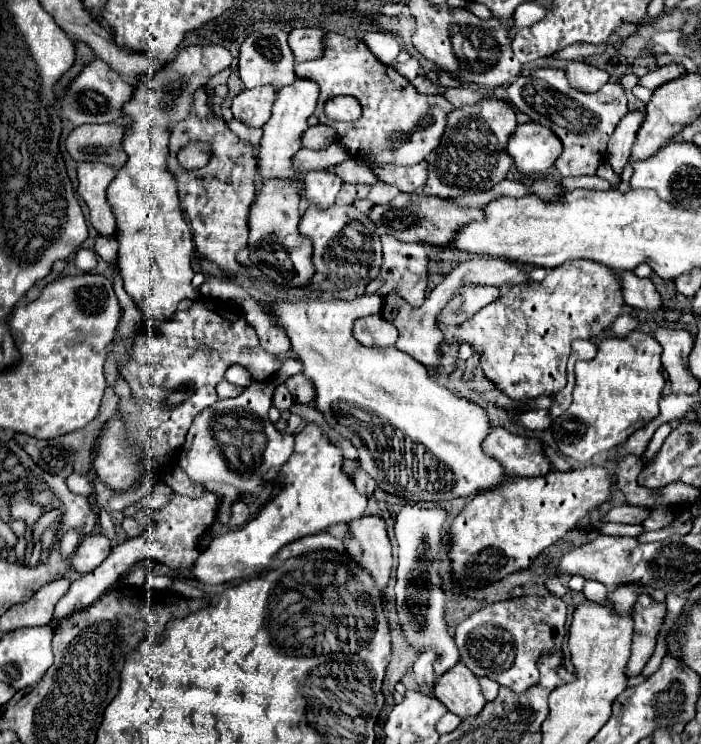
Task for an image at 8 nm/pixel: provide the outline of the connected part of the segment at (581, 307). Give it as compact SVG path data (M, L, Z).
M566 261L566 265L560 265L558 269L552 269L548 271L546 279L542 283L526 283L526 285L514 285L510 287L506 293L500 295L498 301L486 305L486 309L480 309L474 317L468 319L468 325L460 327L454 335L452 341L460 339L462 343L468 343L472 345L472 349L476 349L480 355L482 355L482 367L484 367L484 373L488 379L492 379L496 383L496 387L500 391L504 391L510 399L514 401L524 401L524 399L532 399L532 397L540 397L540 395L554 395L558 391L564 389L566 385L566 361L568 361L568 355L570 355L570 343L574 339L592 339L596 335L600 335L602 331L606 331L610 327L610 323L622 313L622 307L624 307L624 297L622 297L622 285L620 285L620 275L612 269L606 269L606 265L598 265L596 261Z

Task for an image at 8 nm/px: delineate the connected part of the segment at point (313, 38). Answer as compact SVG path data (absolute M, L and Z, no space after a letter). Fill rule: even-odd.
M316 27L292 29L288 35L288 45L294 53L294 63L322 57L322 35L324 35L324 31L320 31Z

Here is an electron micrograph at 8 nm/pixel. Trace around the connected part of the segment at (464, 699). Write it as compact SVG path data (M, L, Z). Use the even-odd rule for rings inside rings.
M462 661L438 677L434 685L434 697L440 699L448 711L462 719L478 715L486 705L478 679L474 673L470 673L470 669L466 669L466 665L462 665Z

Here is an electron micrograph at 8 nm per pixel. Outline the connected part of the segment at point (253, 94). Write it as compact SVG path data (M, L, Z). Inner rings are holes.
M268 85L258 89L246 89L232 101L232 113L238 121L250 127L262 127L270 119L270 109L276 97L276 89Z

